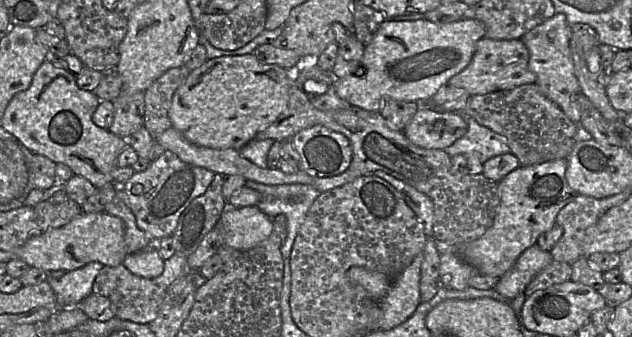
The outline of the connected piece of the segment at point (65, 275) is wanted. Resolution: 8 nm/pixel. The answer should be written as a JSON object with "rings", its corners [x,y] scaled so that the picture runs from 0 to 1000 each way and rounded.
{"rings":[[[142,777],[109,807],[74,807],[74,834],[81,846],[92,914],[116,914],[142,872],[150,825],[165,792],[157,777]]]}

